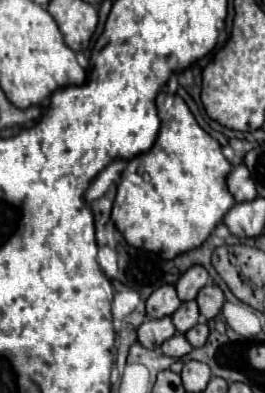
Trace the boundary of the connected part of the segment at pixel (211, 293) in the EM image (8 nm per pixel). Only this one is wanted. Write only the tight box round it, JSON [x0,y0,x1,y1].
[196,283,224,319]

